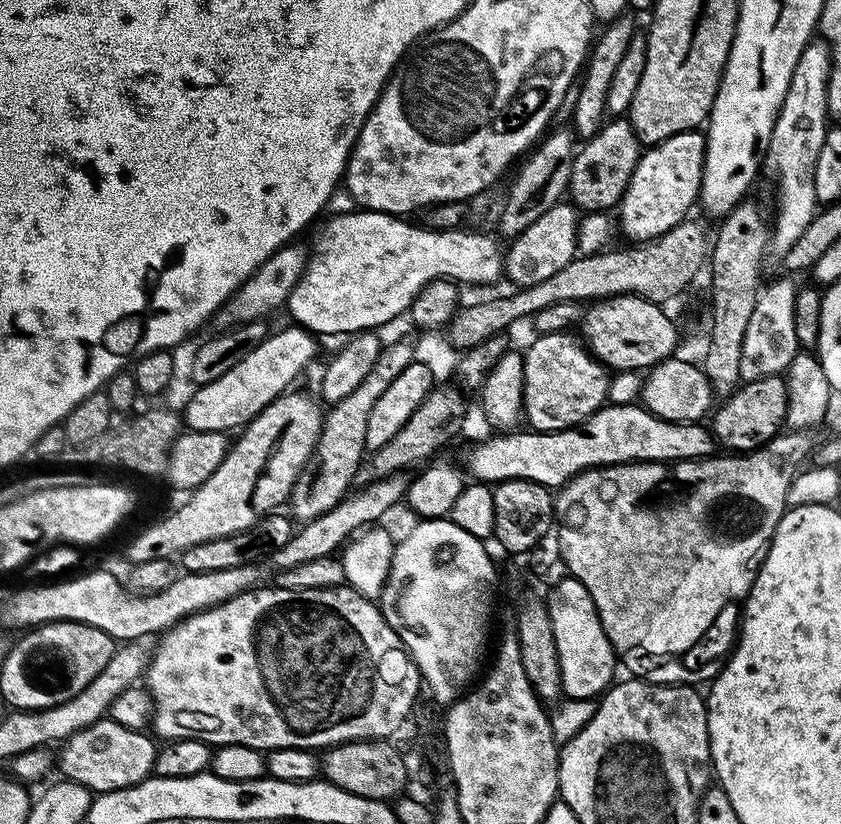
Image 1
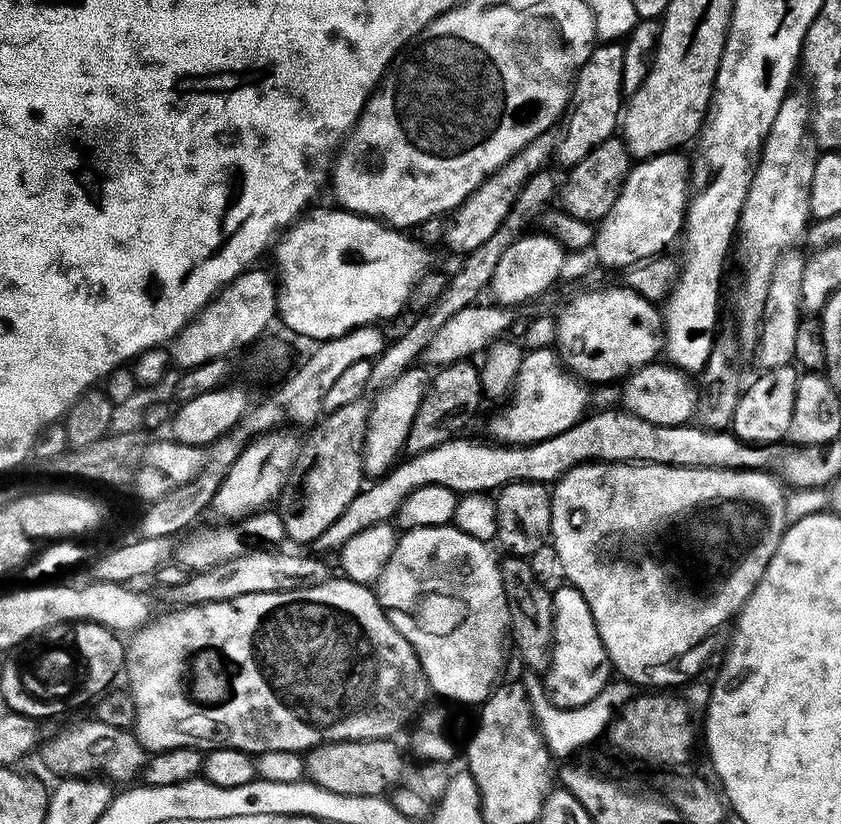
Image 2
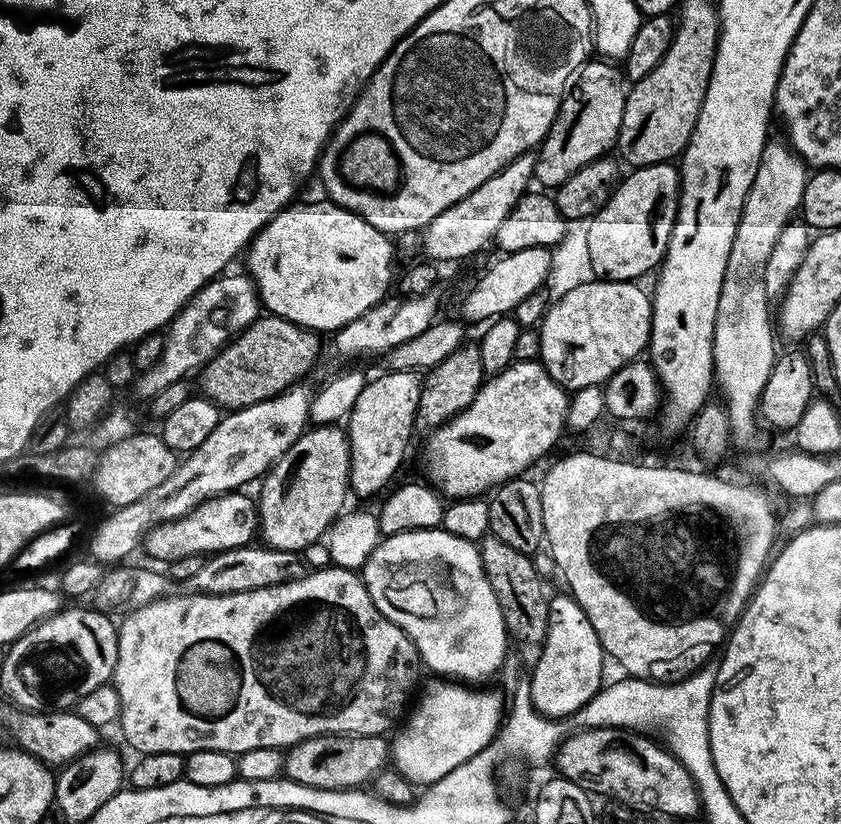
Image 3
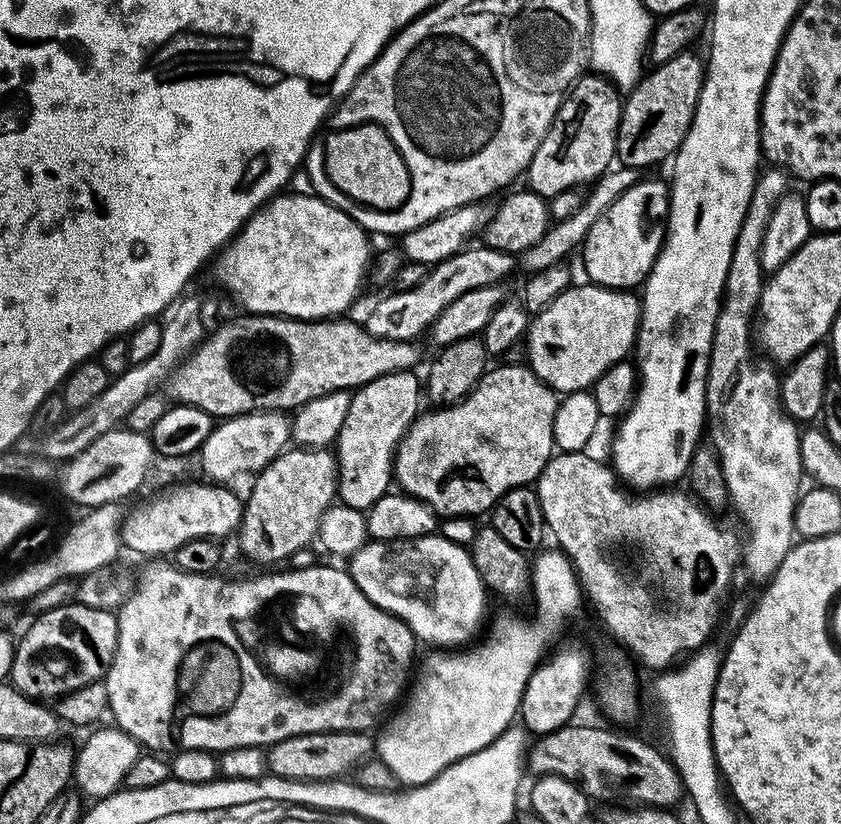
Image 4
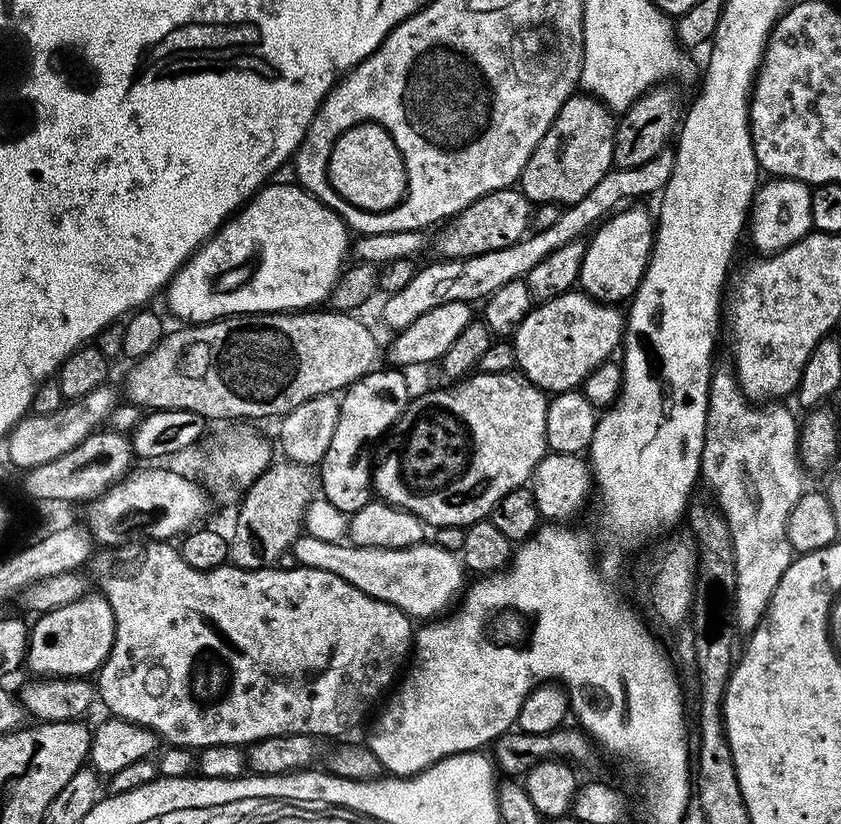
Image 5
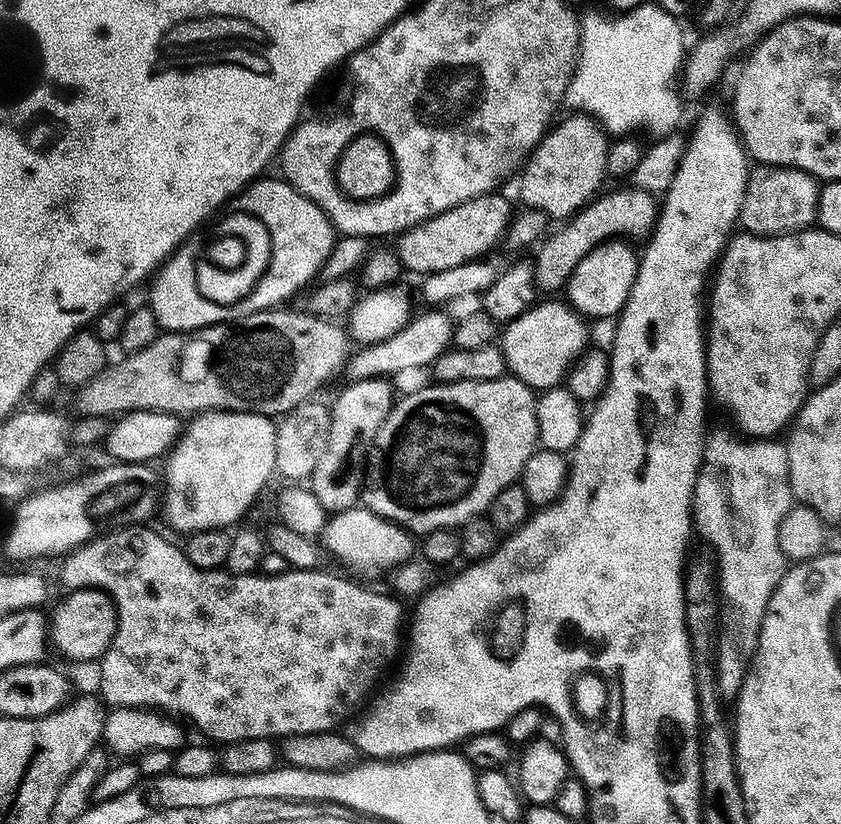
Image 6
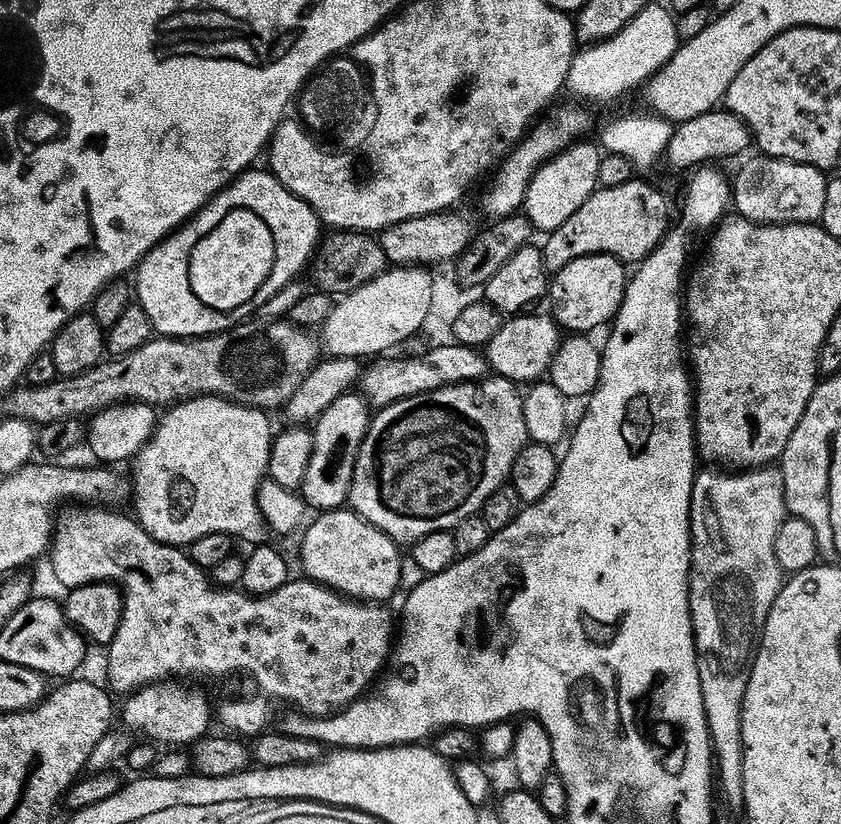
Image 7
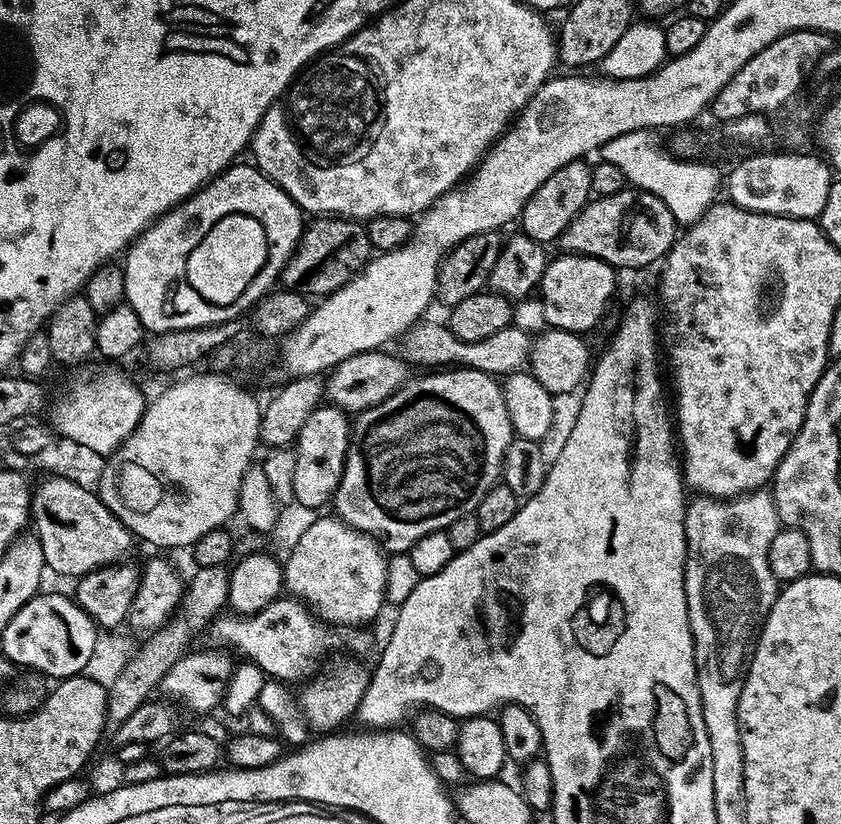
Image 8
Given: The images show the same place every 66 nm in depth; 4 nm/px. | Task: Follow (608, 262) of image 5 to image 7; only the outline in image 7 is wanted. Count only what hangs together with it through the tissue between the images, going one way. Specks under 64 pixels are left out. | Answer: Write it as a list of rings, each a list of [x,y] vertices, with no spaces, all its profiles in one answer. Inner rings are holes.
[[[592,253],[566,263],[551,277],[546,293],[547,299],[552,299],[550,312],[557,325],[572,334],[592,334],[595,328],[603,329],[622,306],[629,277],[624,270],[626,264],[608,253]]]

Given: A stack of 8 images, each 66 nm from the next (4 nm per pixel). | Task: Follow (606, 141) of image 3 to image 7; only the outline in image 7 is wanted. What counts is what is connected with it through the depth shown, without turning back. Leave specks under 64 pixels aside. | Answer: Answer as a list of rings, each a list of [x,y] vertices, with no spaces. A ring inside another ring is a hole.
[[[584,138],[573,142],[569,148],[555,152],[540,165],[539,170],[530,178],[526,186],[522,213],[532,223],[537,233],[547,234],[557,230],[580,206],[590,198],[598,187],[598,162],[602,152]]]

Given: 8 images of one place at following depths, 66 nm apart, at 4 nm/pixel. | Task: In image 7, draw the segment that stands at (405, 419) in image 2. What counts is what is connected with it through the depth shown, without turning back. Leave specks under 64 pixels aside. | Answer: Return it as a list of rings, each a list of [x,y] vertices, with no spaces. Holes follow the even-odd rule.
[[[349,390],[334,398],[326,410],[311,425],[312,453],[306,462],[306,474],[302,478],[298,492],[309,509],[331,510],[345,507],[348,491],[354,478],[354,466],[362,438],[368,429],[370,405],[363,396]]]

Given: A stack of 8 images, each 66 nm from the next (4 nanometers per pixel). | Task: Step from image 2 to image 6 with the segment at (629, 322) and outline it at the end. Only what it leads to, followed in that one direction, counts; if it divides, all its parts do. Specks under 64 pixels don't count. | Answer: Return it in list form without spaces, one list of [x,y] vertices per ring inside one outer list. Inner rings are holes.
[[[548,298],[545,304],[533,304],[506,325],[498,340],[500,349],[504,351],[508,372],[533,390],[561,387],[572,365],[584,355],[590,344],[589,321],[573,310],[571,304],[563,299],[554,299],[558,298]]]

